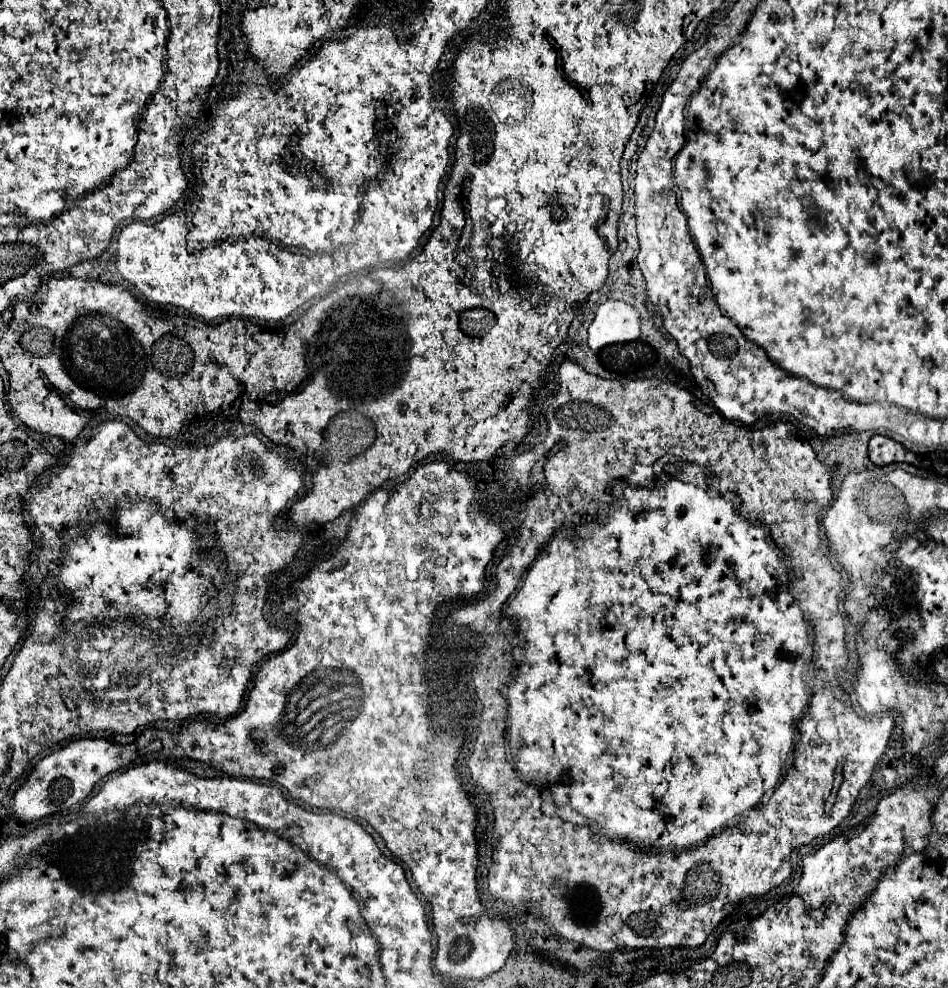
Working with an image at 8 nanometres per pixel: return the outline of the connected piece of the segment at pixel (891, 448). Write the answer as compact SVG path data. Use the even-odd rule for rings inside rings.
M873 436L869 440L869 460L877 466L885 466L891 462L905 462L907 450L887 436Z

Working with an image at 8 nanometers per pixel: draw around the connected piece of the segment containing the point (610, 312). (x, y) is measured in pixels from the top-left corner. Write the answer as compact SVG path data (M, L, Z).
M607 300L605 304L601 304L597 308L595 320L589 326L589 348L591 350L599 350L603 346L609 344L617 344L617 342L633 342L641 336L641 318L639 312L629 304L629 302L621 302L621 300Z

